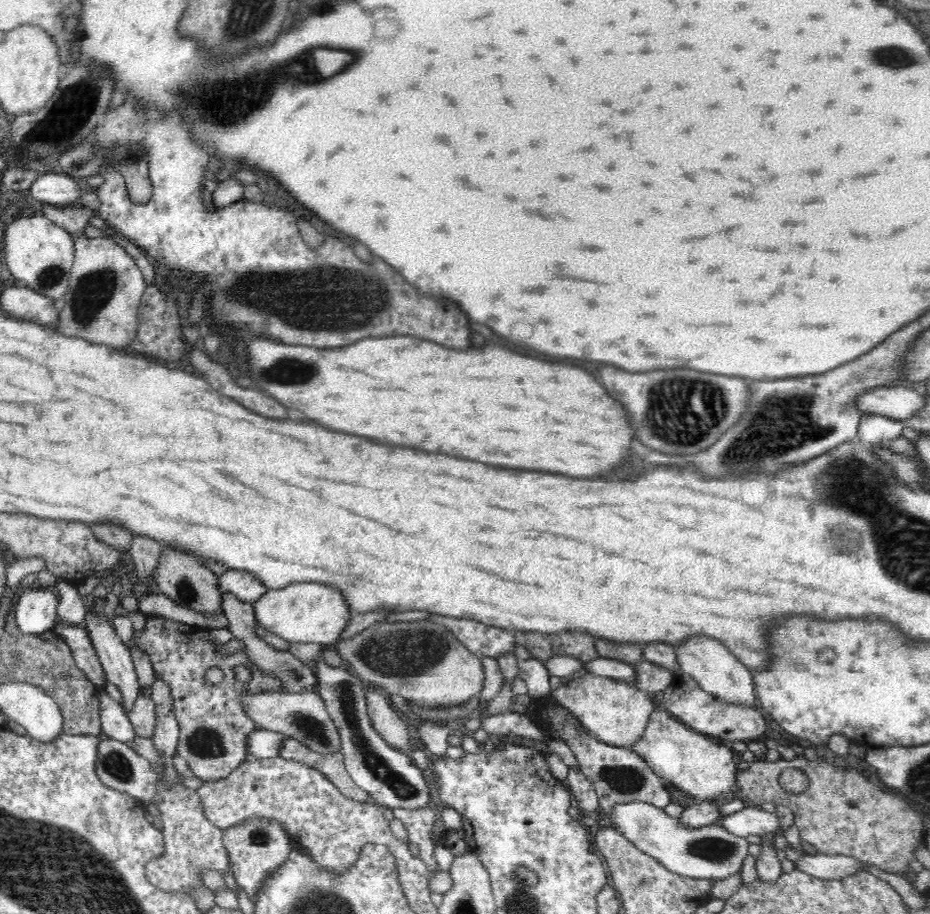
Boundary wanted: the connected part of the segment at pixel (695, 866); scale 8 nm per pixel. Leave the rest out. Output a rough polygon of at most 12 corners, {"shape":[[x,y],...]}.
{"shape":[[640,800],[614,806],[612,827],[687,878],[726,878],[746,837],[716,823],[685,828]]}

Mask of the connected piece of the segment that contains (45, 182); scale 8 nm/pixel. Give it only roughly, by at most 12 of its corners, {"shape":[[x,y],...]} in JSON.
{"shape":[[38,176],[28,190],[59,208],[79,206],[83,191],[74,177]]}

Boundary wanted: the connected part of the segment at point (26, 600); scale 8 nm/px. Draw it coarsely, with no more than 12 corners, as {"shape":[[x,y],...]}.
{"shape":[[28,590],[14,603],[22,633],[50,633],[58,596]]}

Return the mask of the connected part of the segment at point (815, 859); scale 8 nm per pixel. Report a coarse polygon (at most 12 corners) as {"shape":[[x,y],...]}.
{"shape":[[802,854],[794,868],[826,880],[862,872],[863,862],[844,855]]}

